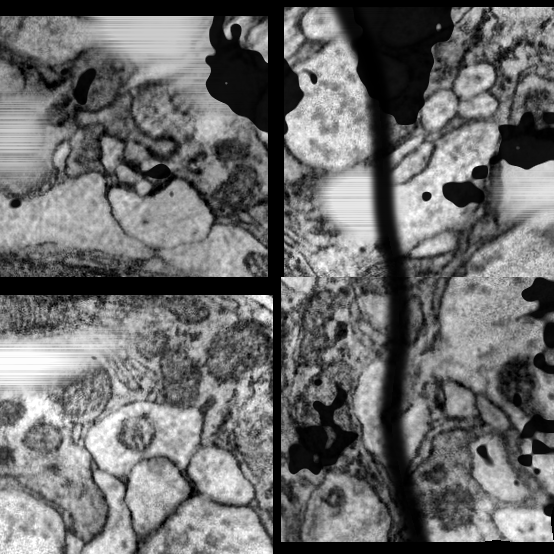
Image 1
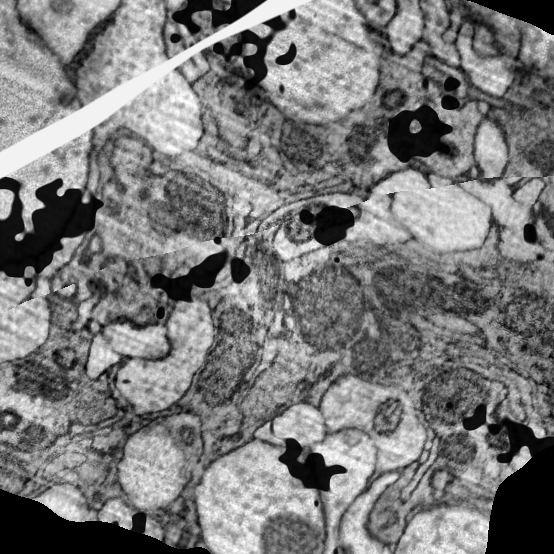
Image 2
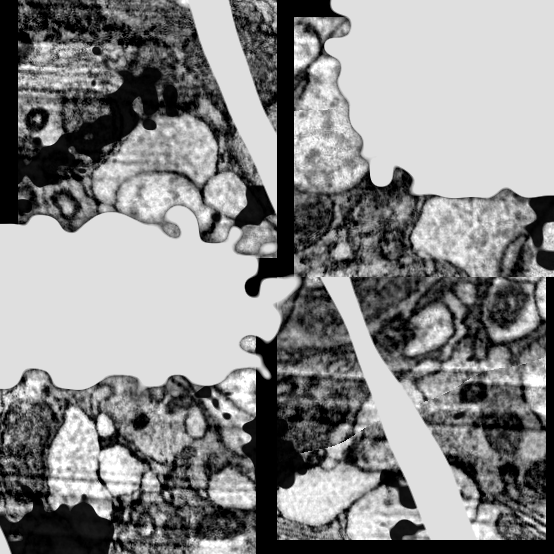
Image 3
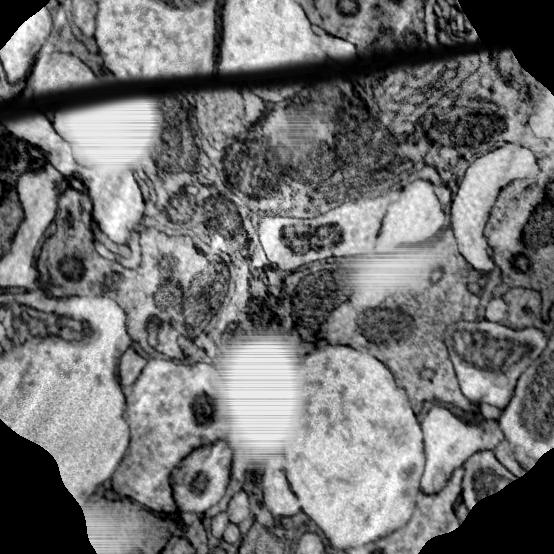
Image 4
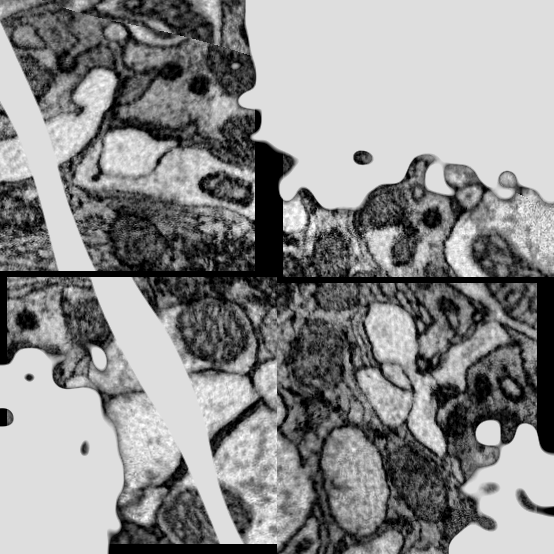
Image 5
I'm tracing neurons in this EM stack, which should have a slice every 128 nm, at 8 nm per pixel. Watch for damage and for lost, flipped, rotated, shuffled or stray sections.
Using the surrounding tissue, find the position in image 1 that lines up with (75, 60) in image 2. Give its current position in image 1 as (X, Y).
(504, 216)

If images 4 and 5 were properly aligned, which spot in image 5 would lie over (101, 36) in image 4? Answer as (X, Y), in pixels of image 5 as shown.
(289, 524)

